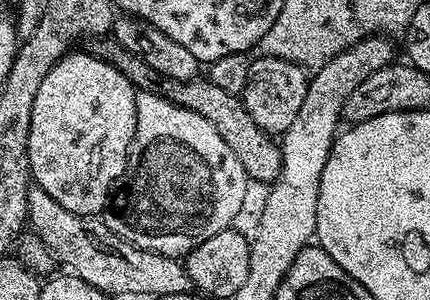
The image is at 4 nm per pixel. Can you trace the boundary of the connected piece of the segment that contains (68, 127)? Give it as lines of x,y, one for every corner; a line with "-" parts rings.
76,49
63,55
54,65
54,69
50,69
50,73
46,73
46,77
42,77
42,85
38,89
38,97
34,97
34,109
30,113
28,160
35,186
46,189
46,193
50,193
50,197
54,197
54,201
58,201
58,205
62,205
62,209
70,209
70,213
96,217
107,208
109,198
116,184
124,176
124,170
128,164
128,150
136,128
136,93
136,88
130,81
126,81
126,77
122,77
122,73
118,73
118,69
114,69
114,65
106,65
106,61
88,54
84,49

